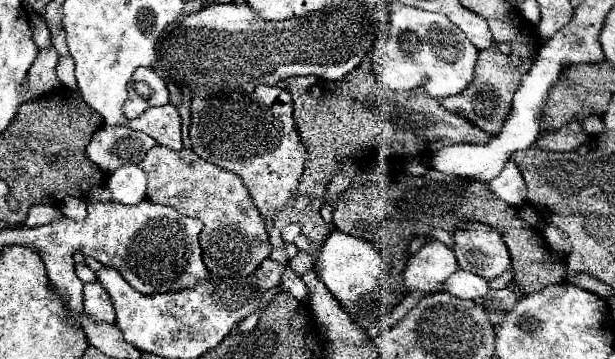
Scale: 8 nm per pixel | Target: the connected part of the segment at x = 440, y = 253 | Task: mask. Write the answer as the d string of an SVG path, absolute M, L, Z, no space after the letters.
M426 242L418 252L408 256L408 262L402 270L402 290L400 294L412 292L440 292L450 278L458 270L454 252L438 242Z

